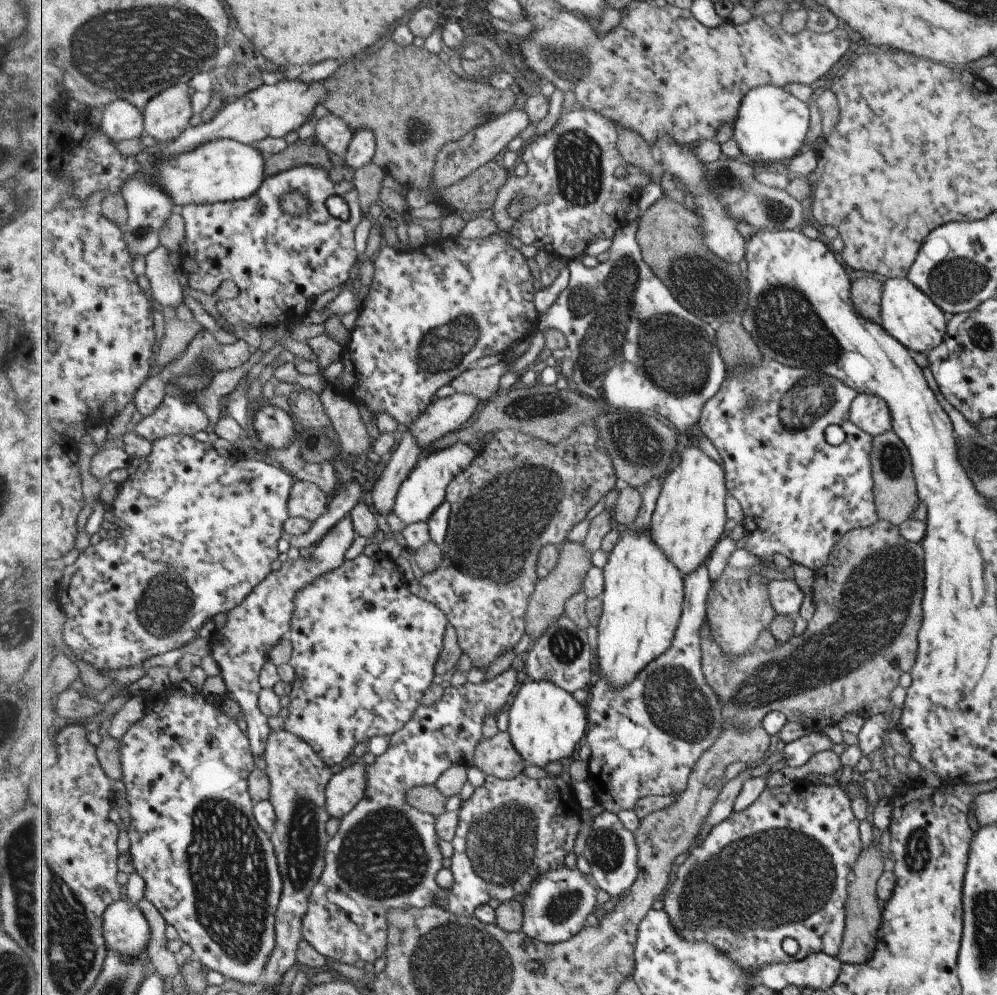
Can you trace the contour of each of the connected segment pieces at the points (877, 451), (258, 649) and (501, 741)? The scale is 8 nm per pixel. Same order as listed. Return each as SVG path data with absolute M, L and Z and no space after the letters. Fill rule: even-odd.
M888 430L883 434L872 436L869 460L871 495L873 495L875 515L877 515L877 519L882 519L898 527L905 520L912 518L912 513L919 503L907 450L905 450L903 442L893 434L893 431Z
M343 518L334 526L313 550L311 561L303 558L287 559L281 568L273 571L247 598L228 613L228 621L215 633L211 647L211 657L220 670L228 697L239 704L246 719L246 734L250 737L251 750L255 758L263 757L267 740L272 732L268 716L263 714L259 699L262 692L261 672L269 662L269 650L281 639L289 637L291 620L295 616L295 596L299 590L307 588L311 582L327 572L333 572L345 564L344 553L351 548L351 540L356 540L352 518Z
M499 731L495 738L483 739L475 751L472 764L487 776L514 779L527 765L517 752L508 731Z

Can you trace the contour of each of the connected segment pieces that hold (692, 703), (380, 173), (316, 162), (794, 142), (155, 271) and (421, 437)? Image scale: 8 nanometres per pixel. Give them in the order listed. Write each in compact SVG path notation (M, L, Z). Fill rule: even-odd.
M703 564L685 577L686 600L671 648L647 665L645 670L625 688L615 688L600 677L588 698L590 727L585 736L590 756L589 772L596 784L595 796L605 811L615 814L631 810L642 798L650 796L679 796L687 790L694 766L707 750L719 740L724 731L725 716L715 688L703 674L702 634L707 619L709 595L712 588L709 570Z
M373 160L367 166L359 168L355 171L353 182L358 188L360 194L360 202L363 212L369 214L371 206L379 200L379 192L383 188L383 180L385 180L386 170L383 170Z
M315 136L298 139L289 144L283 152L275 154L271 158L265 157L265 174L267 177L271 177L301 165L317 166L325 168L325 170L331 170L335 166L328 153L329 150Z
M777 85L759 86L743 99L733 126L732 139L741 151L741 158L756 169L759 164L755 162L761 162L761 166L769 166L767 162L785 162L799 152L803 140L807 138L807 120L809 110L799 97Z
M159 245L153 252L150 252L146 256L146 275L150 279L150 286L152 289L152 295L155 298L155 302L160 306L169 306L177 308L184 302L183 288L181 282L179 282L180 274L175 272L175 262L171 257L172 251L165 246Z
M455 391L453 395L438 399L427 408L415 423L407 428L413 432L417 442L426 454L433 444L449 434L455 434L472 419L471 416L479 411L482 402L475 394L465 394Z

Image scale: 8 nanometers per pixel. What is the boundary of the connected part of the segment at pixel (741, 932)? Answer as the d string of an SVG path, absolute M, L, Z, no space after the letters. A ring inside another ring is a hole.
M795 780L780 787L766 788L749 808L741 812L733 811L729 818L726 818L721 824L717 824L709 835L691 850L689 858L677 867L675 871L677 878L663 894L663 911L667 912L671 924L675 925L675 930L685 940L715 944L719 950L727 952L735 962L739 962L741 968L745 968L745 972L755 972L757 968L769 966L769 964L795 962L810 953L825 953L836 957L839 954L839 942L841 942L841 932L843 932L843 902L845 902L847 876L851 874L851 868L855 864L860 850L857 820L849 810L849 798L845 796L843 788L837 786L837 782L835 786L823 786L823 784ZM785 938L793 938L798 942L799 950L796 954L787 954L783 950Z

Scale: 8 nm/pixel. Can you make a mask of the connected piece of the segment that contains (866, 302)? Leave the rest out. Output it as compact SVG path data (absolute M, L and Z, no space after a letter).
M861 277L851 282L851 304L865 320L880 324L880 296L882 284L875 278Z

